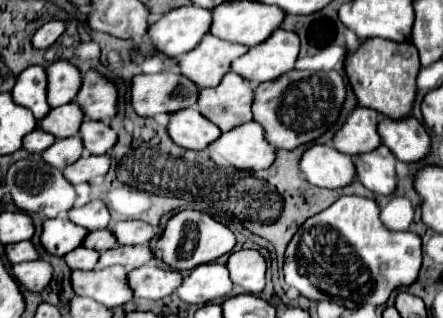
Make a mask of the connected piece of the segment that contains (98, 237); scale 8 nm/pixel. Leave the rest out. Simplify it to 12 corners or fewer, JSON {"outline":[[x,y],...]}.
{"outline":[[108,228],[90,232],[86,248],[112,250],[118,240]]}

